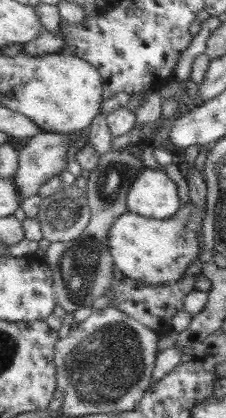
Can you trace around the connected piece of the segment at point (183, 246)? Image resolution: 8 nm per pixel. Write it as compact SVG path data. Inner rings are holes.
M193 202L182 204L178 215L172 219L152 219L144 217L143 214L128 211L118 218L118 222L110 230L110 247L116 261L116 266L122 269L124 275L132 279L147 282L148 284L174 284L176 280L183 279L184 271L191 267L191 263L199 259L203 249L200 244L202 236L202 213Z

